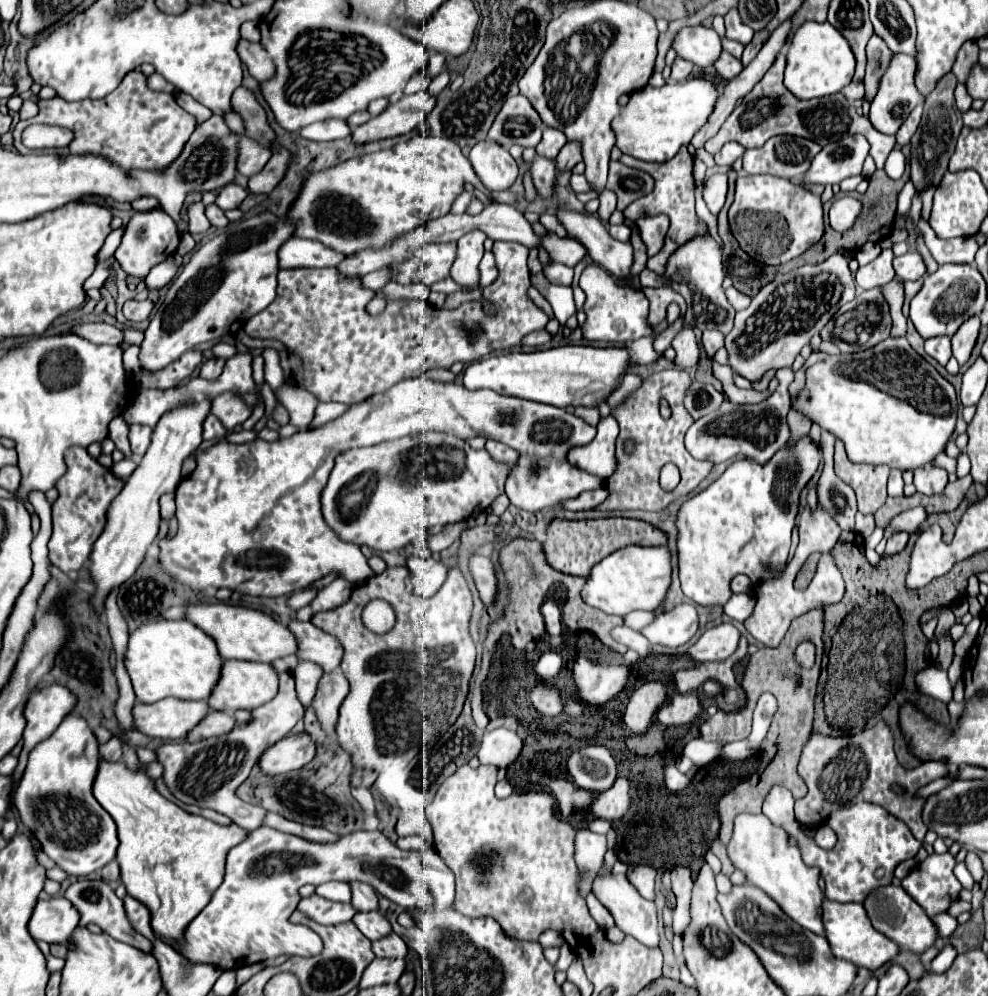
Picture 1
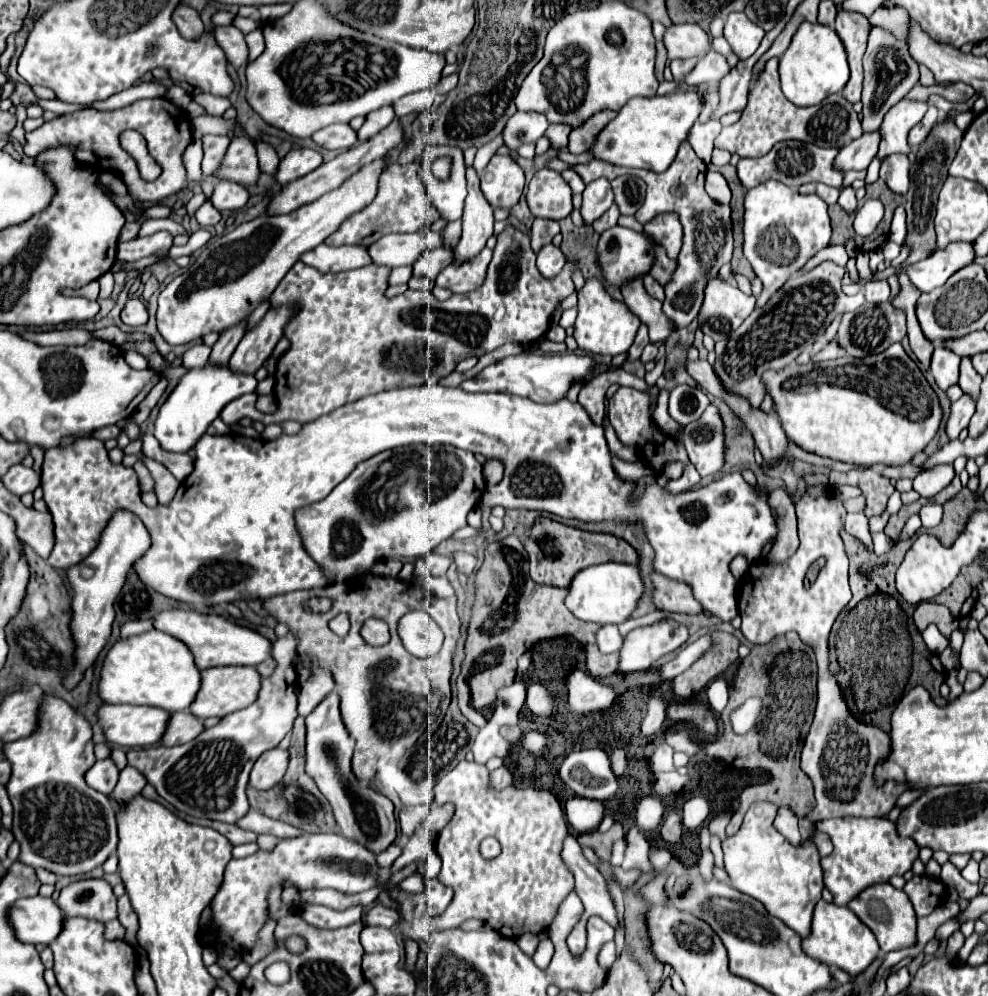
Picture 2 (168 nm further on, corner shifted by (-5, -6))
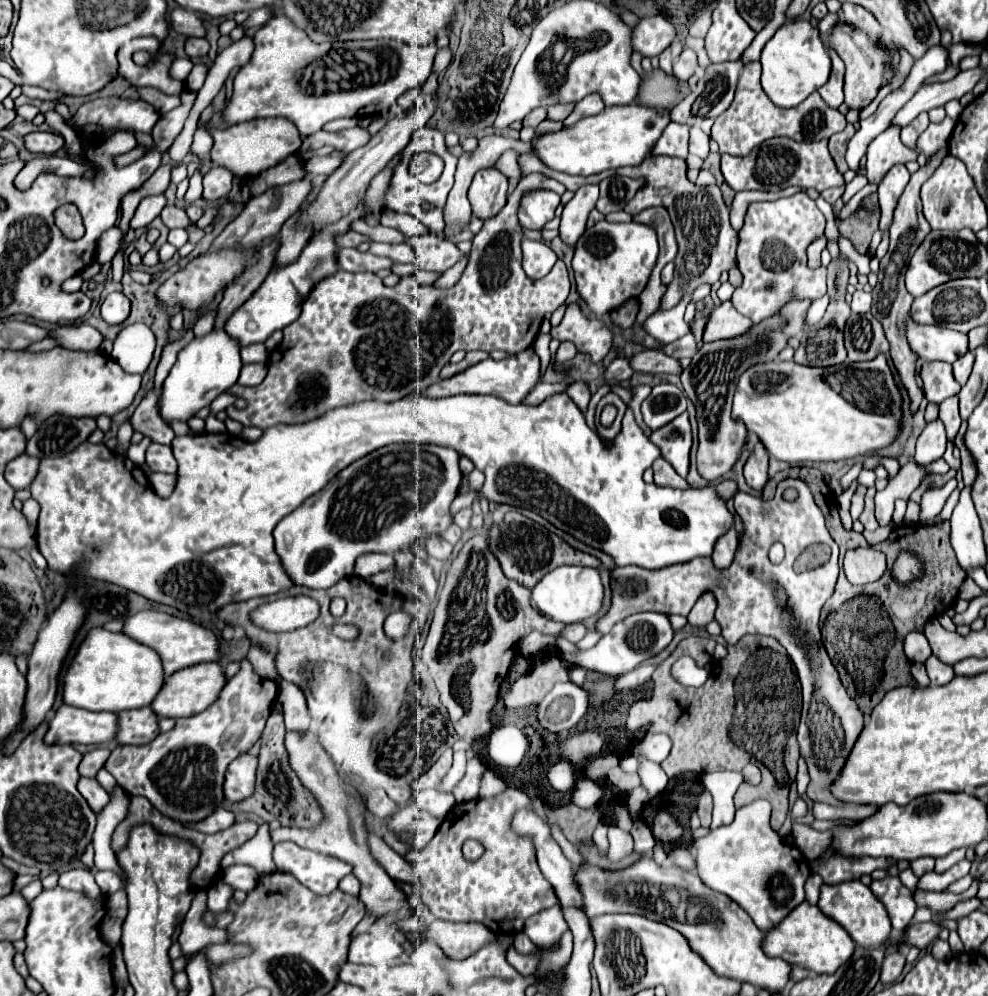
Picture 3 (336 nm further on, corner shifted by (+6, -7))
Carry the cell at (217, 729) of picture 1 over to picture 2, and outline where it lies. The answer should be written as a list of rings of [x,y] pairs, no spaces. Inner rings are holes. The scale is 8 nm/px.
[[[176,711],[170,715],[168,727],[160,739],[160,745],[164,747],[174,747],[180,743],[186,743],[188,739],[194,739],[196,735],[200,735],[202,731],[202,723],[200,719],[192,717],[188,711]]]

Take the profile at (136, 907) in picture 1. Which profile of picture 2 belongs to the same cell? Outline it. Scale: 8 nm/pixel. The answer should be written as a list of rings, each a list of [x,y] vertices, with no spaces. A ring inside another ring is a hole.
[[[122,895],[118,899],[118,919],[126,927],[124,941],[128,941],[134,947],[136,945],[136,931],[138,931],[138,915],[136,915],[136,911],[130,905],[128,895]]]

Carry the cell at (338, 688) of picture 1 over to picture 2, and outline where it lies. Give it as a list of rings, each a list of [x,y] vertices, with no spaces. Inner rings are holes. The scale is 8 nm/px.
[[[330,693],[308,717],[306,717],[306,765],[304,771],[314,779],[322,795],[328,799],[336,819],[336,833],[364,845],[374,855],[386,851],[396,839],[394,805],[388,797],[376,793],[368,785],[360,785],[350,769],[352,741],[340,717],[340,699]]]

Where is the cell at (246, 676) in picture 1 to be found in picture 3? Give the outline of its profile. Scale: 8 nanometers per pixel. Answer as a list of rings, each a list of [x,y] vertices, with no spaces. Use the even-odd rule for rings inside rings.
[[[203,662],[193,668],[183,668],[171,676],[167,676],[165,686],[159,692],[159,696],[155,698],[155,702],[151,704],[151,708],[161,718],[163,716],[165,718],[195,716],[197,712],[203,712],[205,708],[209,708],[209,704],[213,704],[213,700],[217,700],[217,696],[221,694],[221,688],[225,688],[225,684],[227,684],[225,670],[217,662]]]

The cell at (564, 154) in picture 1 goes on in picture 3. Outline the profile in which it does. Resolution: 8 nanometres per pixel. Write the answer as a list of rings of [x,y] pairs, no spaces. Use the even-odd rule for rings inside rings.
[[[591,94],[591,96],[585,96],[579,104],[577,104],[577,108],[565,118],[565,122],[563,122],[563,126],[573,126],[575,122],[579,122],[581,118],[585,118],[585,116],[593,116],[593,114],[599,114],[601,110],[603,110],[605,106],[601,104],[601,98],[599,98],[599,94]]]

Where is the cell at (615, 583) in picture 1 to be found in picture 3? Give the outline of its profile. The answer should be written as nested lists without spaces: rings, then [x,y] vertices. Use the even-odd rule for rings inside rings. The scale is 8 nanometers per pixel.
[[[561,566],[545,574],[541,582],[531,590],[531,604],[535,610],[539,610],[543,616],[563,622],[563,624],[573,624],[573,622],[583,622],[585,618],[591,618],[601,610],[603,604],[603,582],[601,582],[601,572],[597,568],[583,568],[583,566]]]

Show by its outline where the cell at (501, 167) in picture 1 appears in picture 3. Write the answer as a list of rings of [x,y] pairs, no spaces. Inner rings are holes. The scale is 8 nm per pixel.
[[[483,168],[473,176],[469,186],[473,214],[481,220],[495,216],[507,202],[507,176],[497,168]]]

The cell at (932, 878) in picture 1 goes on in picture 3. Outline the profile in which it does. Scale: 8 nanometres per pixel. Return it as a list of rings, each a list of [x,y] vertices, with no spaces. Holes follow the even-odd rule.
[[[885,878],[885,880],[873,880],[873,884],[869,886],[881,900],[885,900],[883,904],[887,906],[889,918],[891,918],[891,926],[893,932],[901,932],[907,928],[909,920],[915,914],[915,900],[913,900],[913,892],[901,884],[899,878]]]

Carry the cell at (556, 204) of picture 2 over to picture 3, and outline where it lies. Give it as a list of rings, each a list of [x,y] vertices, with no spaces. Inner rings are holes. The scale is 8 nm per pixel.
[[[551,190],[525,192],[519,204],[519,214],[517,214],[521,226],[531,230],[541,230],[555,216],[559,202],[561,202],[559,194]]]

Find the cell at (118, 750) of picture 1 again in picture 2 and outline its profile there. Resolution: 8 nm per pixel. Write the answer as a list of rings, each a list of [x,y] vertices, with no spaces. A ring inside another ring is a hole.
[[[112,759],[96,761],[94,767],[86,773],[86,783],[92,789],[100,791],[102,795],[110,795],[116,787],[116,781],[118,781],[118,769],[112,763]]]

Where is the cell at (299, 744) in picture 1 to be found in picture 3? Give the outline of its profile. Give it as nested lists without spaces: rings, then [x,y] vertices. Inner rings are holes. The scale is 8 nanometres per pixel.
[[[241,754],[239,758],[235,758],[225,774],[225,798],[229,802],[249,798],[253,794],[255,774],[257,774],[257,756]]]

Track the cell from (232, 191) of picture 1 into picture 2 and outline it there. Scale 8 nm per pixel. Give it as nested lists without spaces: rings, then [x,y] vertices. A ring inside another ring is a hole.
[[[220,181],[214,187],[210,203],[218,211],[238,211],[238,209],[242,209],[246,205],[248,197],[250,197],[250,193],[246,191],[246,187],[240,187],[238,183]]]

